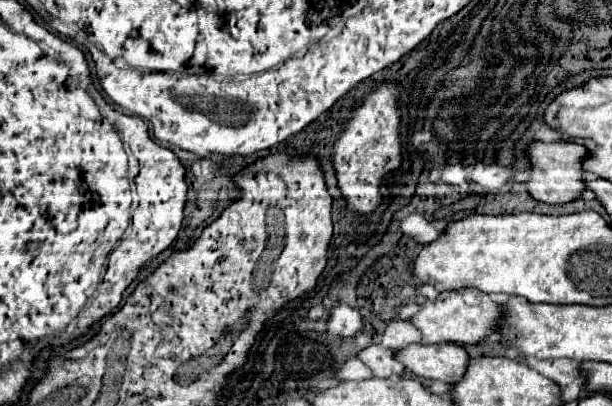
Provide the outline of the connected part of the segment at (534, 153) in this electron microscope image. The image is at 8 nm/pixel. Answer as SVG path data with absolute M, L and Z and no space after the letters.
M561 141L561 143L533 143L529 149L531 155L531 181L525 183L531 197L543 203L551 203L551 205L565 205L571 201L581 199L581 193L587 191L585 185L585 177L583 177L583 167L581 163L589 157L587 147L571 143L571 141Z

